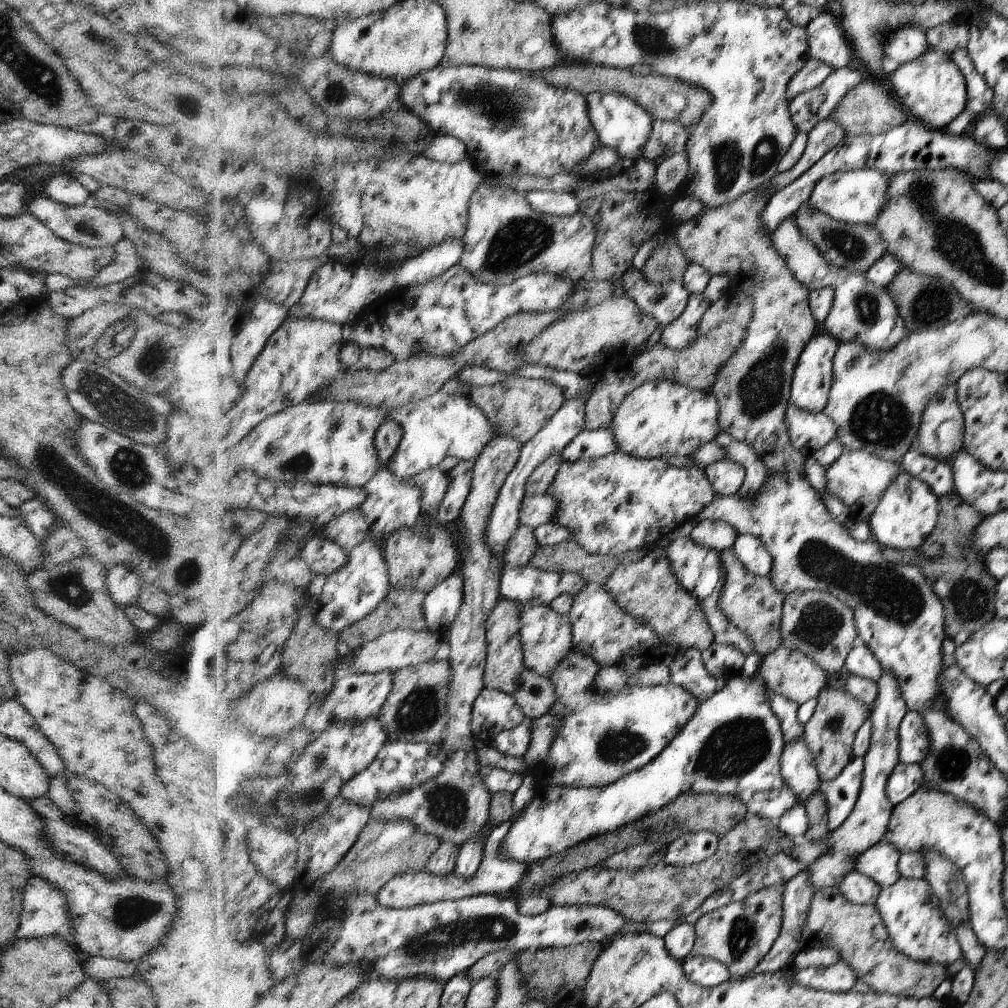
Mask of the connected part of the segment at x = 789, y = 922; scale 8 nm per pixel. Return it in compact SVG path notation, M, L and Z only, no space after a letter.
M801 870L792 880L789 880L782 888L783 891L783 919L781 931L774 941L772 948L766 956L757 964L757 967L744 977L761 972L783 972L786 971L795 960L795 956L802 949L801 936L803 934L803 924L807 921L807 914L815 890L810 884L807 870Z

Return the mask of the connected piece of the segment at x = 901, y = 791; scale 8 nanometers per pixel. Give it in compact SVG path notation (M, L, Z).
M898 763L888 777L887 795L894 806L913 795L923 786L923 768L916 763Z

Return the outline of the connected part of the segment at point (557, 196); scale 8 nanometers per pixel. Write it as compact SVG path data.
M532 191L524 195L533 209L557 217L576 214L582 206L579 198L570 191Z

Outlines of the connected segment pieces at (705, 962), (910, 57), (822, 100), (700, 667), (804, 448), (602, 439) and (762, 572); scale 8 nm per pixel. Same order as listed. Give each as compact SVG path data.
M688 955L682 963L685 976L703 987L713 987L731 978L729 968L714 959Z
M906 25L892 33L887 32L885 55L898 66L920 58L929 48L925 31L918 27Z
M846 65L834 69L820 86L790 100L798 132L810 132L820 121L828 119L842 98L862 81L862 74Z
M680 648L665 661L670 666L672 682L691 691L700 703L707 701L727 684L723 678L713 676L704 666L701 651L698 649Z
M790 403L787 422L792 445L806 456L822 449L837 436L838 427L824 411L815 412L801 409Z
M608 429L581 430L561 452L562 462L602 458L617 450L612 431Z
M738 533L732 549L735 557L739 558L752 574L759 578L768 578L774 559L761 539L750 533Z

